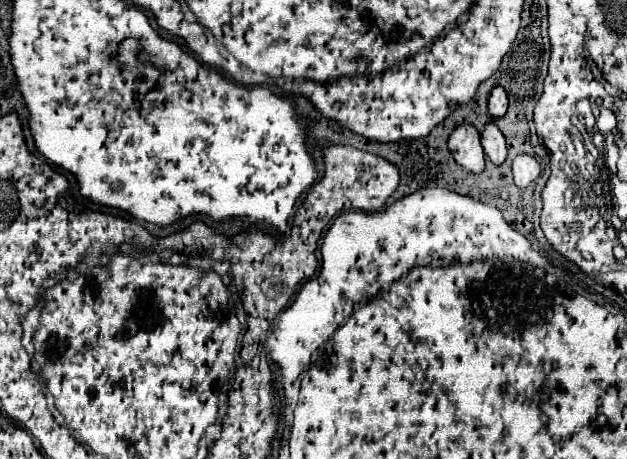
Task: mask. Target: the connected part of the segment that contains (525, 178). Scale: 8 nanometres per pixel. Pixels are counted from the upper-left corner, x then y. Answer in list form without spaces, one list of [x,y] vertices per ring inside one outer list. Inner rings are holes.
[[[519,154],[513,160],[513,180],[519,188],[527,188],[541,172],[539,162],[531,154]]]

